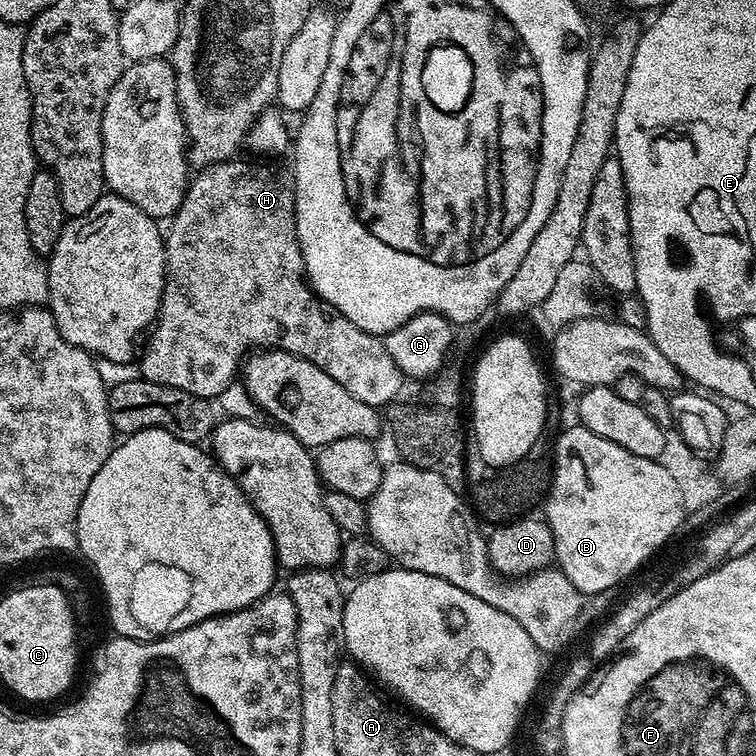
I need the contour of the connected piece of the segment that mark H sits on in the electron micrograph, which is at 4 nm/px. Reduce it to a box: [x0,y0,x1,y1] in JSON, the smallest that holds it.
[138,158,406,410]

